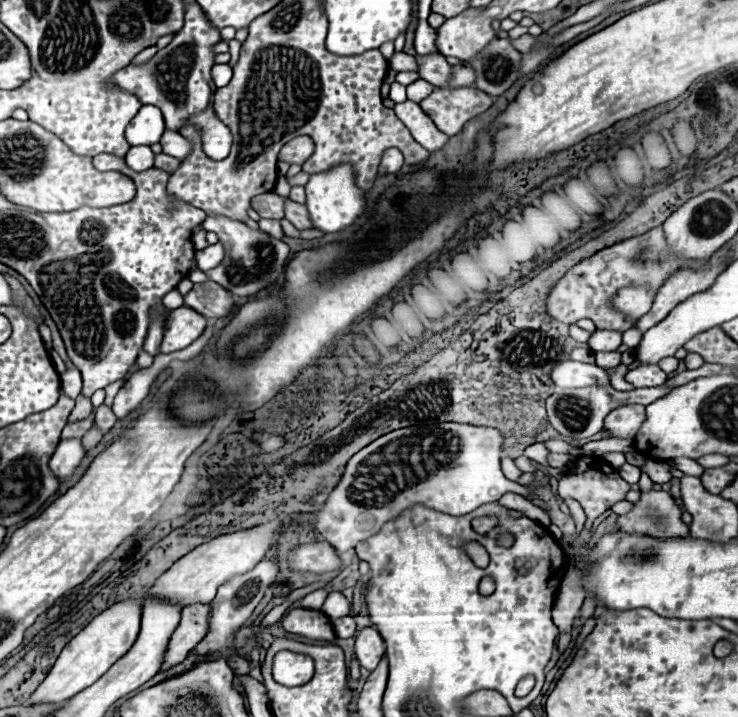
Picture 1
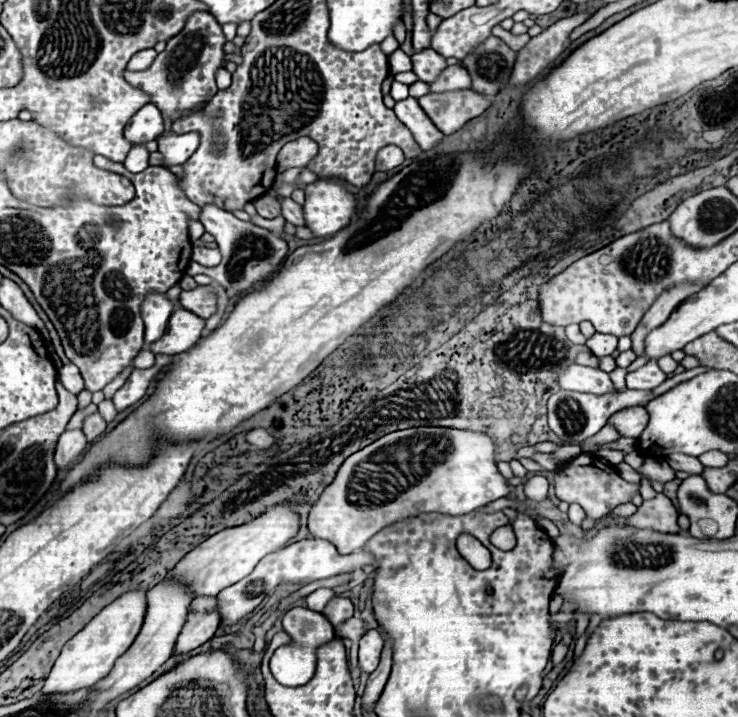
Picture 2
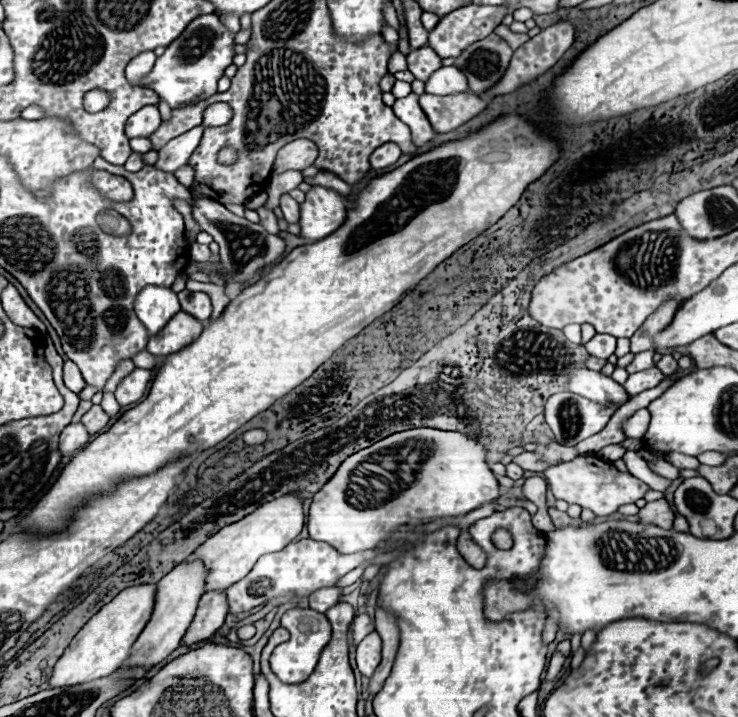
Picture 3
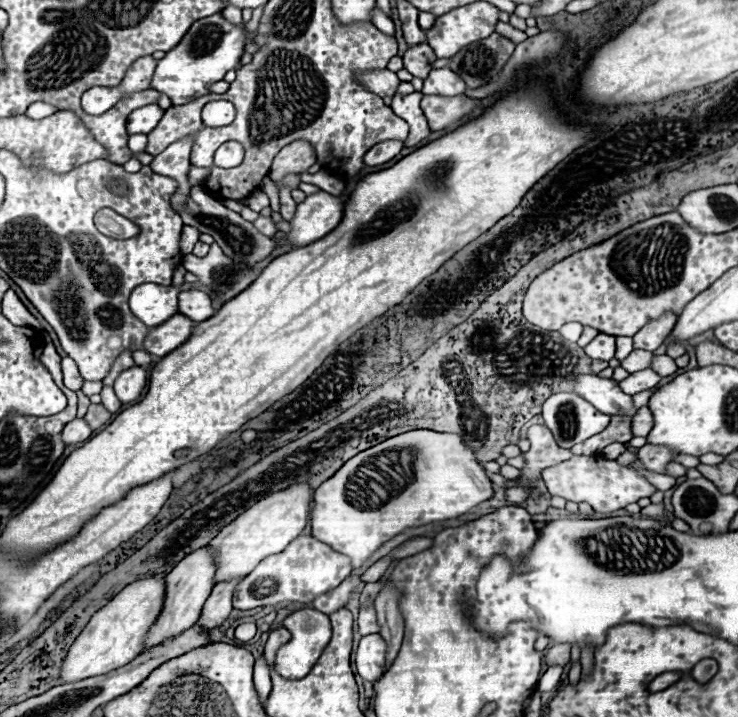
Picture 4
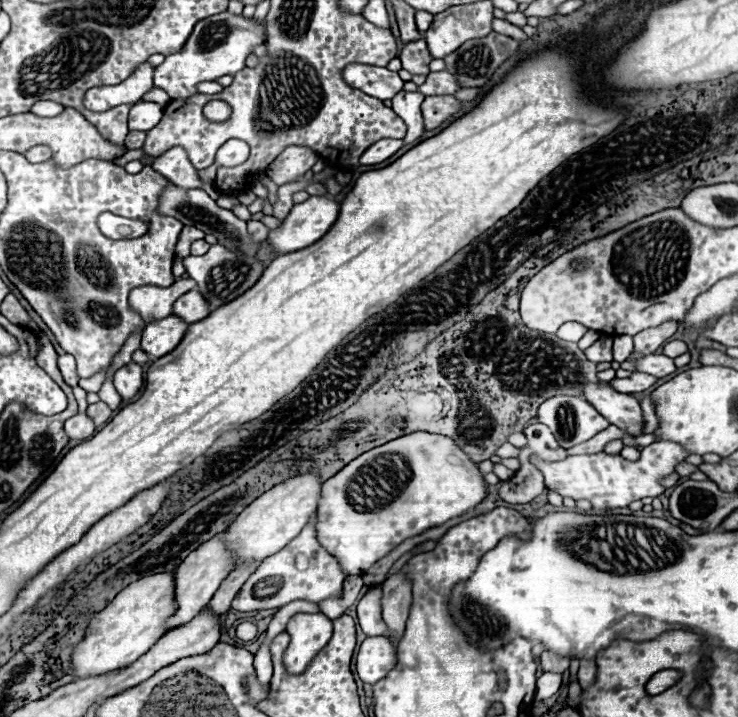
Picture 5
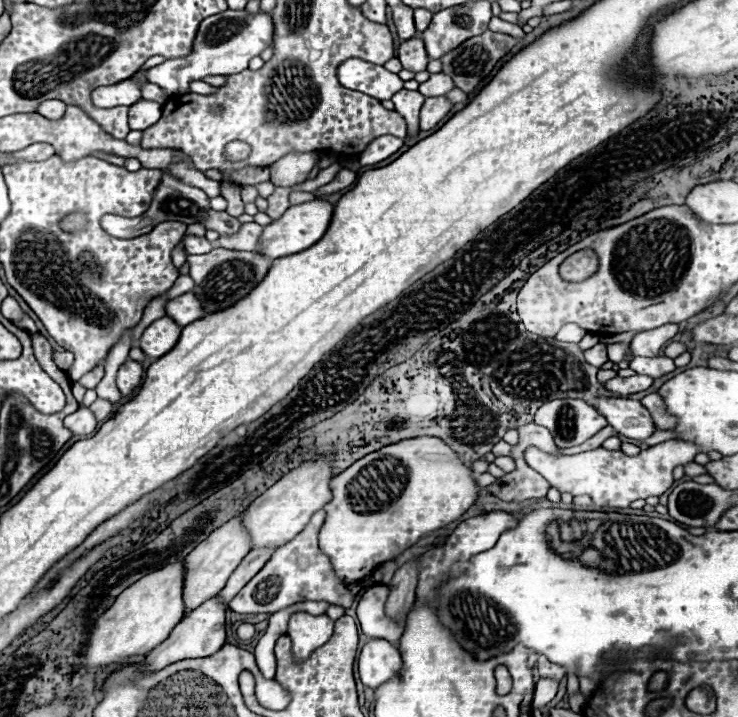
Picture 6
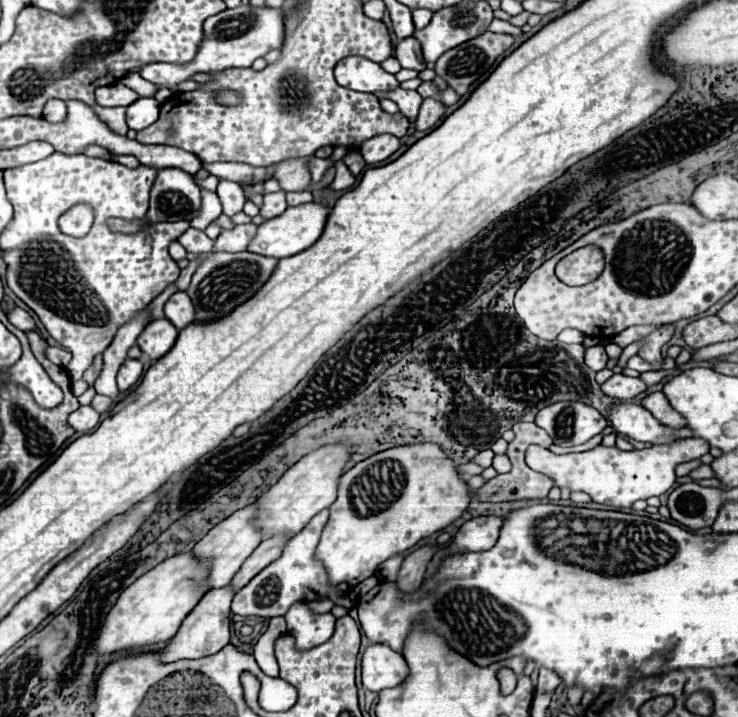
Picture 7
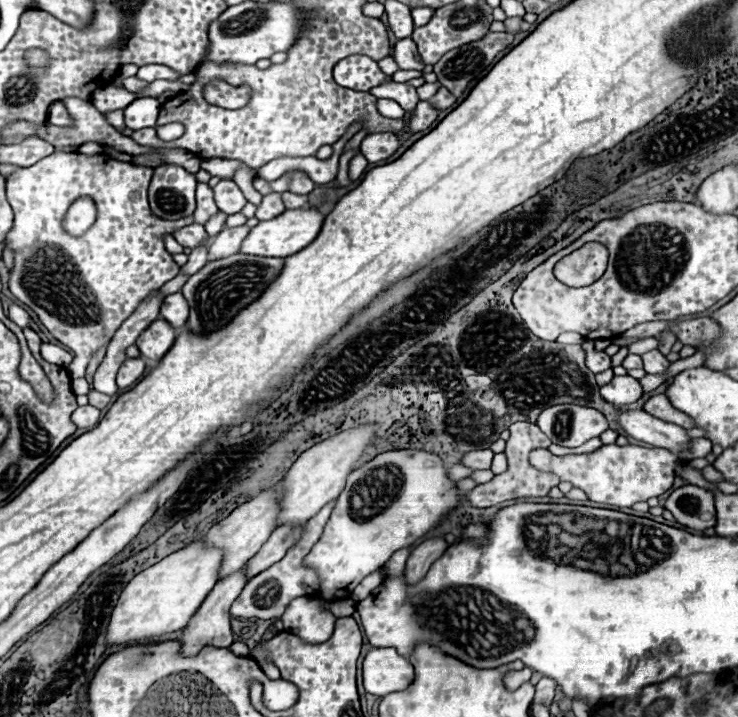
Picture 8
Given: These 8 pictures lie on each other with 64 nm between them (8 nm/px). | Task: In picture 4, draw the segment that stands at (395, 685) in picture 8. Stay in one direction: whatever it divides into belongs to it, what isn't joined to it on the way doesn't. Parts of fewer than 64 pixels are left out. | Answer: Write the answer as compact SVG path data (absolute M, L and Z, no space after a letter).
M380 634L364 636L356 650L356 670L358 674L368 680L376 682L384 674L386 662L386 642Z

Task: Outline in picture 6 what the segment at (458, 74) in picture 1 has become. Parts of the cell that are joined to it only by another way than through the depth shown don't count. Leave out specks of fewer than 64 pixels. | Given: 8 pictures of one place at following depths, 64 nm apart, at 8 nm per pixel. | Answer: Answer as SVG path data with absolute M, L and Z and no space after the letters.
M432 74L426 82L420 84L418 92L428 96L446 96L454 88L454 82L446 74Z

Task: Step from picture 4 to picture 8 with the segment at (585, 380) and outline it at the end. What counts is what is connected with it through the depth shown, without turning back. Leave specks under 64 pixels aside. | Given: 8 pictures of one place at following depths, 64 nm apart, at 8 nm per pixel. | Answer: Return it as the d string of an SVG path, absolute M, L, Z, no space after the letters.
M632 410L632 412L622 412L618 418L618 424L622 426L624 434L648 442L656 448L666 448L670 452L686 452L690 448L692 438L688 436L686 430L682 430L682 426L674 426L674 424L666 424L650 414L646 414L644 410Z

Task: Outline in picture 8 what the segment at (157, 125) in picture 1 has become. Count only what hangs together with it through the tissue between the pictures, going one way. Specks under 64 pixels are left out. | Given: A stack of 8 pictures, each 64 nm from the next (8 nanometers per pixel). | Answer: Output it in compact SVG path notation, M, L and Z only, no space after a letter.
M136 98L134 104L126 106L124 122L130 130L142 130L156 126L156 116L160 110L160 102L156 98Z

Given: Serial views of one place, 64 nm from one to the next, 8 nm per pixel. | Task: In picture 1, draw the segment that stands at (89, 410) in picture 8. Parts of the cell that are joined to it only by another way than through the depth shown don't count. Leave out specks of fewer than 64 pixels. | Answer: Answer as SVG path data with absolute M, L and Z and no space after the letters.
M66 438L60 440L52 460L50 460L50 470L58 480L68 480L74 470L78 468L80 460L84 458L84 448L80 438Z

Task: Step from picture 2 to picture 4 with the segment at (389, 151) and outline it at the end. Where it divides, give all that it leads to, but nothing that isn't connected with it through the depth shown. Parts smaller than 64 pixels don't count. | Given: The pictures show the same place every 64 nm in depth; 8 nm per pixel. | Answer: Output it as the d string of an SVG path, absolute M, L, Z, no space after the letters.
M378 142L378 146L372 146L366 154L364 154L364 164L366 166L378 166L384 164L388 160L392 160L400 150L402 150L402 142Z

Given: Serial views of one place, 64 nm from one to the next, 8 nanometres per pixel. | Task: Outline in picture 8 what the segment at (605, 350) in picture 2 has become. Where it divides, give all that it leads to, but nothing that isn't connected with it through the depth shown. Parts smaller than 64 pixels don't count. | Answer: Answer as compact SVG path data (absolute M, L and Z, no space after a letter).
M590 350L590 352L586 354L586 366L588 366L594 374L600 374L600 372L612 368L610 356L608 356L606 352L594 352L594 350Z

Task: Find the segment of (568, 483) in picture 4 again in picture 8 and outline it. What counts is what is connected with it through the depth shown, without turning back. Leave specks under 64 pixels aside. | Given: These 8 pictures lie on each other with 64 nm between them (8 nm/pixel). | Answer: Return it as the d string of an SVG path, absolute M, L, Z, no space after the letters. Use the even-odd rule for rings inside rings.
M696 438L696 440L692 440L692 448L690 448L692 458L704 458L710 450L712 450L712 442L708 438ZM608 444L590 454L570 456L554 456L548 450L534 450L530 454L530 462L538 470L556 474L562 482L572 482L574 488L584 490L594 502L630 508L636 502L646 502L648 498L656 498L672 488L674 466L680 462L680 456L662 448Z

